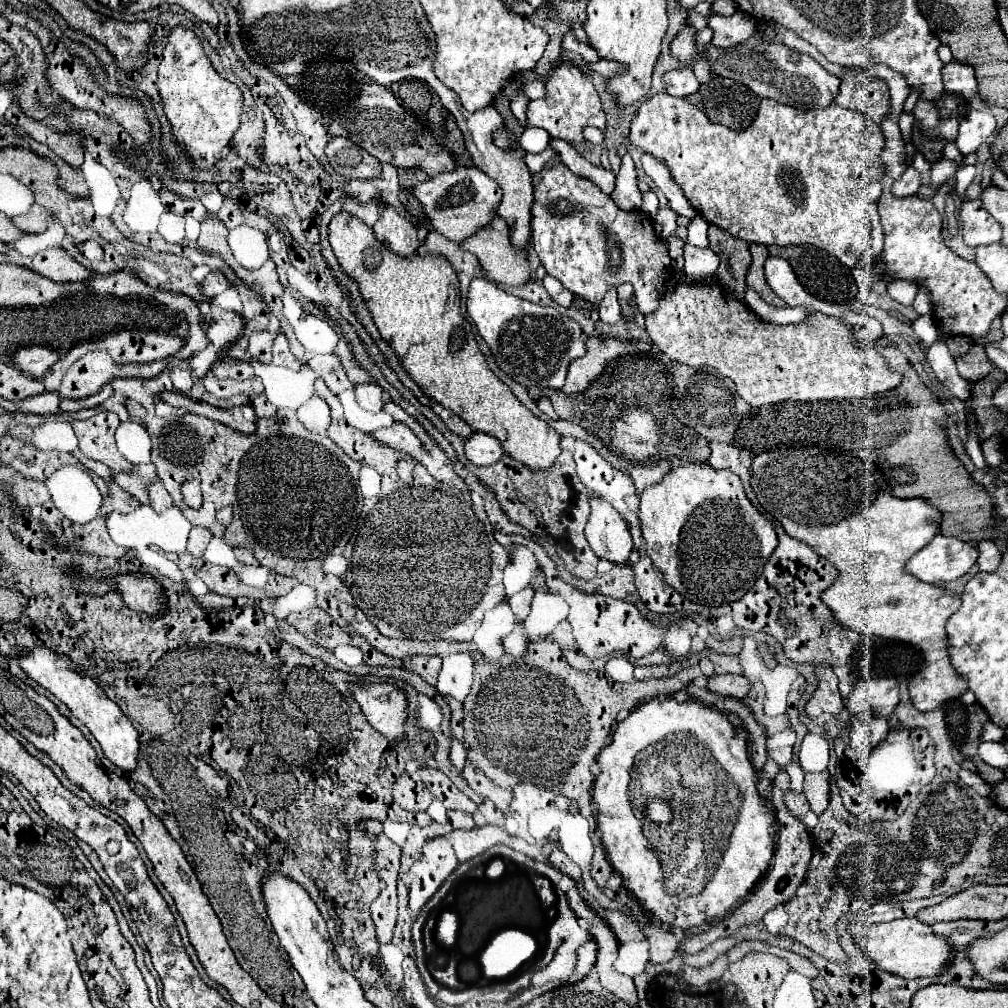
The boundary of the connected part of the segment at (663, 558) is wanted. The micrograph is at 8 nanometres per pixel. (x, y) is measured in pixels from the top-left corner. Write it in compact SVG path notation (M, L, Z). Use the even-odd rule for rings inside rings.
M707 463L679 465L671 469L661 483L647 487L641 495L639 521L653 567L663 573L667 585L699 605L717 607L741 599L755 585L771 551L777 547L773 525L749 503L741 479L731 471L717 471Z

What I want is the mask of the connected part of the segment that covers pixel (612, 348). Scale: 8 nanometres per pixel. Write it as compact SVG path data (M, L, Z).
M589 337L585 341L585 357L579 357L571 361L563 391L573 395L573 393L583 393L591 383L601 383L603 371L615 363L615 359L623 359L627 355L627 341L615 339L615 337Z

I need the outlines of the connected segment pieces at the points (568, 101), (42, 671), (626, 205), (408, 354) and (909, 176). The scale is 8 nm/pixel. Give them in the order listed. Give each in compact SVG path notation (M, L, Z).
M561 61L555 65L551 79L547 81L547 97L529 101L527 105L527 127L541 127L551 137L559 137L565 141L583 143L583 127L599 127L605 129L605 113L601 109L599 95L591 83L591 77L583 75L579 69L571 67L569 61Z
M33 649L23 651L19 657L19 665L23 671L41 687L51 691L59 701L63 701L69 711L91 731L91 735L99 741L105 757L113 761L117 767L125 771L133 771L137 767L137 755L139 755L139 733L133 727L133 723L125 717L125 713L103 693L101 687L93 679L89 679L81 669L77 669L69 657L59 655L51 649Z
M629 153L621 159L617 181L615 181L615 191L611 193L611 199L621 207L621 209L639 209L641 207L641 191L637 187L637 171L633 161L630 161Z
M343 213L335 215L329 223L329 243L345 275L359 285L381 337L393 347L399 363L421 391L459 415L473 431L497 437L503 451L527 469L549 469L561 453L561 437L545 421L527 411L511 395L509 387L489 371L477 347L473 327L461 315L455 271L443 259L421 259L419 253L403 259L387 251L375 239L371 227Z
M907 167L905 173L891 185L891 193L897 195L897 197L909 197L909 195L915 195L917 189L919 189L919 179L921 175L913 169L913 167Z

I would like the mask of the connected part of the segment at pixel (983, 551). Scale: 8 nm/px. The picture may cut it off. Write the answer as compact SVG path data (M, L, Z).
M981 541L977 545L979 557L977 557L977 565L981 571L995 571L999 567L999 559L1001 559L1001 551L997 549L997 545L993 541Z

